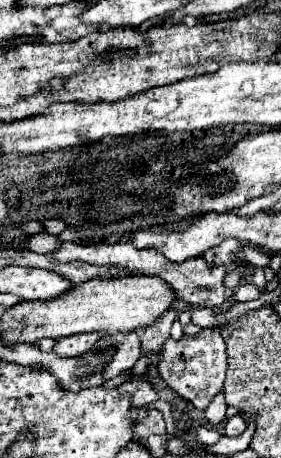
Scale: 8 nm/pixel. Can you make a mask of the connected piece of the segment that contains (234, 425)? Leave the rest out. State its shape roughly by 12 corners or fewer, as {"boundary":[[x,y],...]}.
{"boundary":[[232,416],[224,424],[226,436],[244,432],[246,422],[240,416]]}

